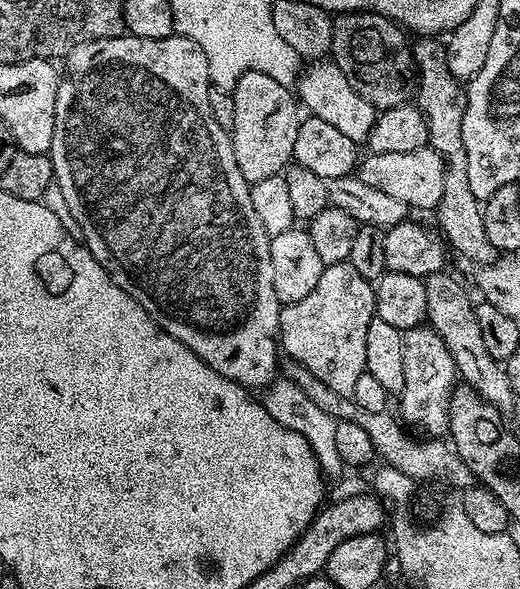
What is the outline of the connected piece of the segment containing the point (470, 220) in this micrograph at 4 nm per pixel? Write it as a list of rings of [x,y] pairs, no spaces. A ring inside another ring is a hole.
[[[419,38],[419,41],[414,41],[413,44],[413,64],[417,69],[417,80],[419,76],[419,100],[417,99],[417,107],[420,112],[423,113],[425,119],[427,119],[427,125],[429,126],[429,146],[433,150],[437,150],[437,154],[441,154],[444,164],[447,169],[445,170],[445,186],[441,190],[441,202],[433,209],[433,216],[435,220],[440,224],[438,227],[441,229],[441,235],[449,245],[450,251],[455,252],[459,256],[464,256],[471,264],[477,264],[476,266],[484,266],[493,263],[497,259],[497,249],[493,246],[493,242],[489,242],[488,236],[485,235],[485,226],[483,225],[483,210],[481,207],[481,201],[473,194],[473,189],[469,187],[469,158],[465,154],[465,142],[463,141],[463,119],[465,118],[465,106],[467,105],[467,94],[464,85],[453,74],[449,74],[449,66],[447,65],[447,50],[446,47],[438,39],[435,38]]]

